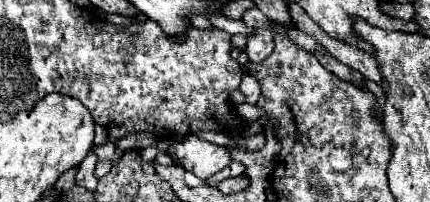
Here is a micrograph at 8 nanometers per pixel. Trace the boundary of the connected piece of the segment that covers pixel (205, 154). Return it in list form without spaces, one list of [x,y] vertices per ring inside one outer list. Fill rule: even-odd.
[[[196,134],[182,136],[180,140],[170,140],[168,150],[184,166],[184,170],[196,174],[200,180],[206,180],[224,170],[232,160],[226,148],[206,142]]]

